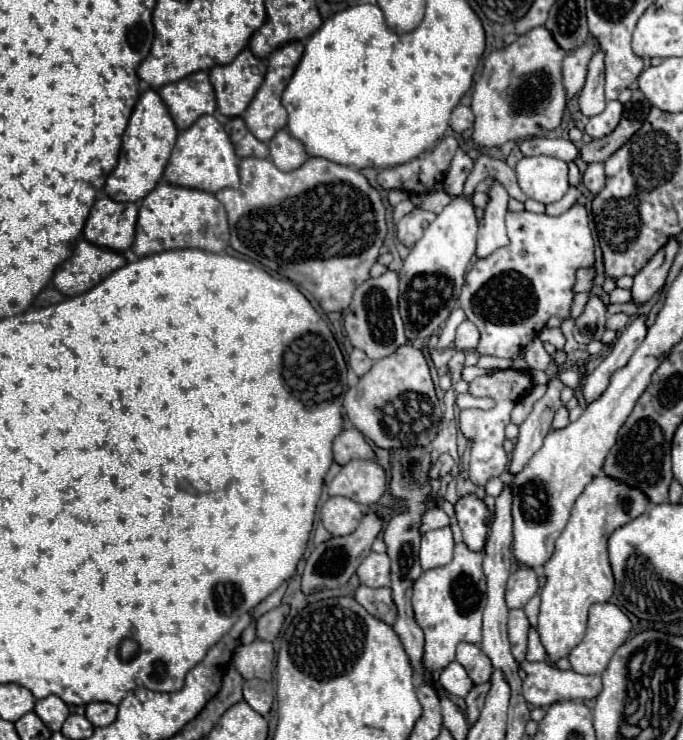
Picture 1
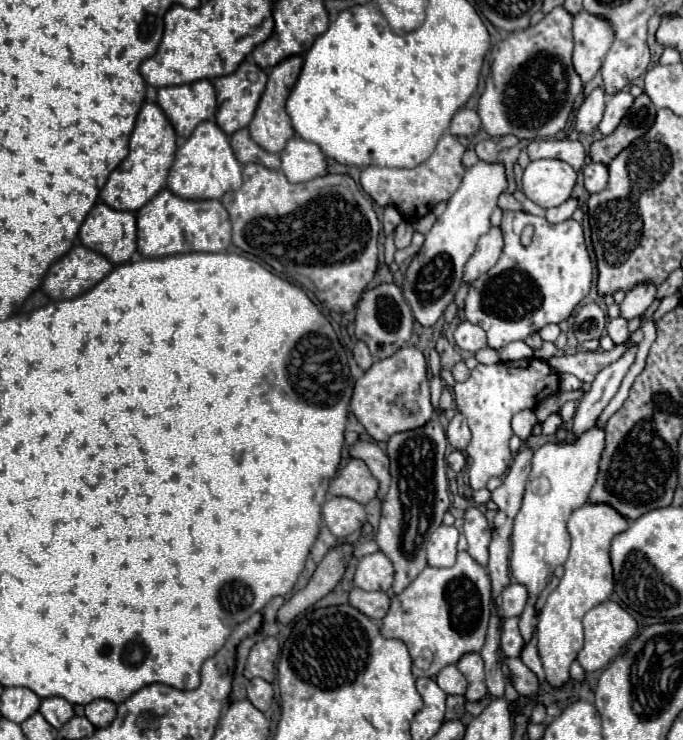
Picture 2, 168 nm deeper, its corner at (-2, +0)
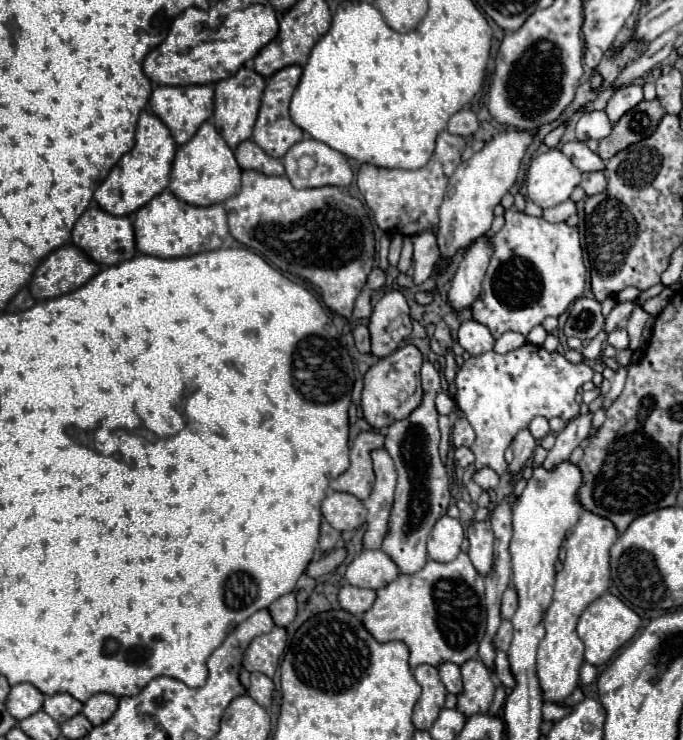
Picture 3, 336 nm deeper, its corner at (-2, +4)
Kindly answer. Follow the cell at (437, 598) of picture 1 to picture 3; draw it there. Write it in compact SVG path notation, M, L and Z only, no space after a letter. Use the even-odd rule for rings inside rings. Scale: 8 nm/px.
M465 552L447 564L427 560L425 568L417 574L399 574L397 580L381 588L375 604L363 616L363 624L377 642L405 642L411 652L411 668L419 664L439 666L447 660L461 666L477 654L485 634L483 576L475 570Z

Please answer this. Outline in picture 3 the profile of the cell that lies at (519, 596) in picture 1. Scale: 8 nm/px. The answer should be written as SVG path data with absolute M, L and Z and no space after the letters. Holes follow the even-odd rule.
M507 588L507 590L505 590L505 594L503 594L501 616L503 616L505 620L509 620L509 618L515 614L517 606L519 606L519 602L517 602L517 592L515 592L515 588Z

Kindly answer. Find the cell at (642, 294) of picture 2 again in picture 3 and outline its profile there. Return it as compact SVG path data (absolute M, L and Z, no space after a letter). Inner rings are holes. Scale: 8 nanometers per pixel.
M629 300L629 302L619 302L611 314L605 318L605 330L611 332L611 330L617 330L617 328L625 328L627 326L627 320L633 312L633 308L637 306L637 300Z

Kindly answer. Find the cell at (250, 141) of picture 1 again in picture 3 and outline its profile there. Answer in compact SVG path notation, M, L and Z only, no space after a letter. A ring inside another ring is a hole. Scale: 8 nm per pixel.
M245 140L235 148L235 158L243 170L259 170L269 176L281 176L283 174L283 162L279 158L267 156L253 140Z

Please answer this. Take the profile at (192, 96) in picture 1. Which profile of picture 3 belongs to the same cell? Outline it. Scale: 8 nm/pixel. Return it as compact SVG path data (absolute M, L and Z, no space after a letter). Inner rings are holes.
M155 86L149 98L151 110L171 130L177 144L185 144L197 128L213 116L213 88L211 86Z

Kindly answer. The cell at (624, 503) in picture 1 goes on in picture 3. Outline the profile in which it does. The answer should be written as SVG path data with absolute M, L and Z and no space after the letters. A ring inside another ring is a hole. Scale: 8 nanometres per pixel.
M585 510L577 522L577 526L573 528L571 536L565 542L565 562L563 562L563 570L557 574L555 578L555 592L553 592L553 602L549 606L549 610L545 612L545 638L539 644L537 650L537 676L541 682L541 690L543 690L543 698L547 702L559 702L563 698L567 698L579 684L579 666L583 664L583 642L577 636L577 620L581 616L581 612L593 602L597 600L601 594L607 592L609 588L609 580L611 580L611 570L609 570L609 548L613 546L613 542L617 540L619 532L613 526L613 522L609 522L607 518L601 518L589 510Z

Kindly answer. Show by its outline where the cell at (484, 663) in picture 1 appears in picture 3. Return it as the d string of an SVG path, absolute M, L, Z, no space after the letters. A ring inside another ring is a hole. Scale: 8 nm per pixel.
M471 658L461 664L461 676L463 692L457 696L457 710L465 716L487 712L495 694L491 670L479 658Z

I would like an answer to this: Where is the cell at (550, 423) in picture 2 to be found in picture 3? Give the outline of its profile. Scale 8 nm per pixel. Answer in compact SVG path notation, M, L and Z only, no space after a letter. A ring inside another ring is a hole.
M535 418L531 424L529 424L529 430L531 430L531 434L537 438L537 440L541 440L543 436L547 436L551 430L549 430L549 422L545 420L545 418Z

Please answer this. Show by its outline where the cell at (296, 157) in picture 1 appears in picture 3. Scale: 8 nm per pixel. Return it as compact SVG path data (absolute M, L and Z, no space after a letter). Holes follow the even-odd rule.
M301 140L293 144L287 154L283 156L285 176L291 180L295 188L317 188L317 186L349 186L353 174L343 154L329 148L319 140ZM301 156L311 156L317 166L309 172L307 178L297 174L297 160Z

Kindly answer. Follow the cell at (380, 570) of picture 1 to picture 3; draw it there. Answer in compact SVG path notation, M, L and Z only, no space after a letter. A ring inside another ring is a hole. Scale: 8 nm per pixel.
M363 550L345 572L349 584L379 590L399 576L397 564L383 550Z

